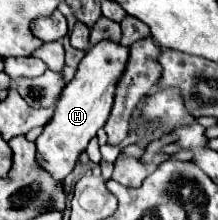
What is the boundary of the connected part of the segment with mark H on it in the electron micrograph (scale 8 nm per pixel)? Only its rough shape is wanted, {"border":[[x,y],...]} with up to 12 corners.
{"border":[[103,40],[35,140],[63,184],[105,126],[125,46]]}

